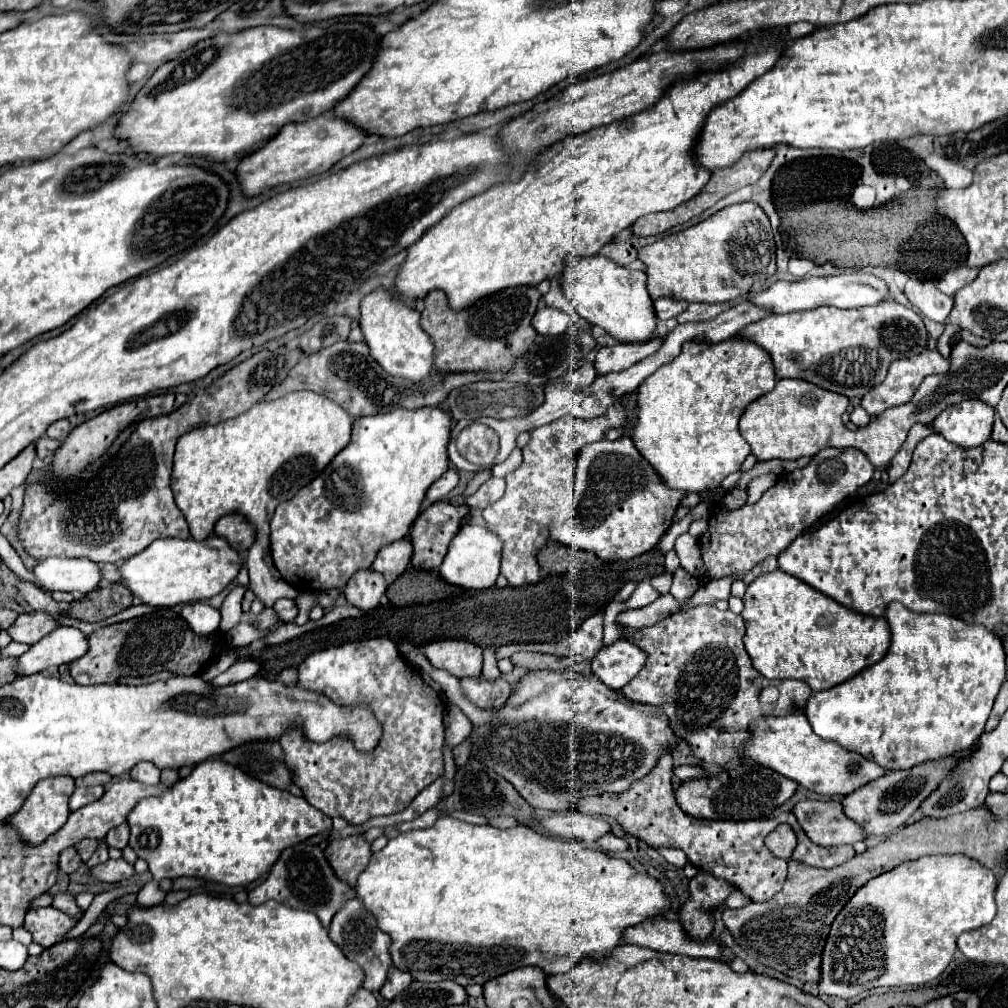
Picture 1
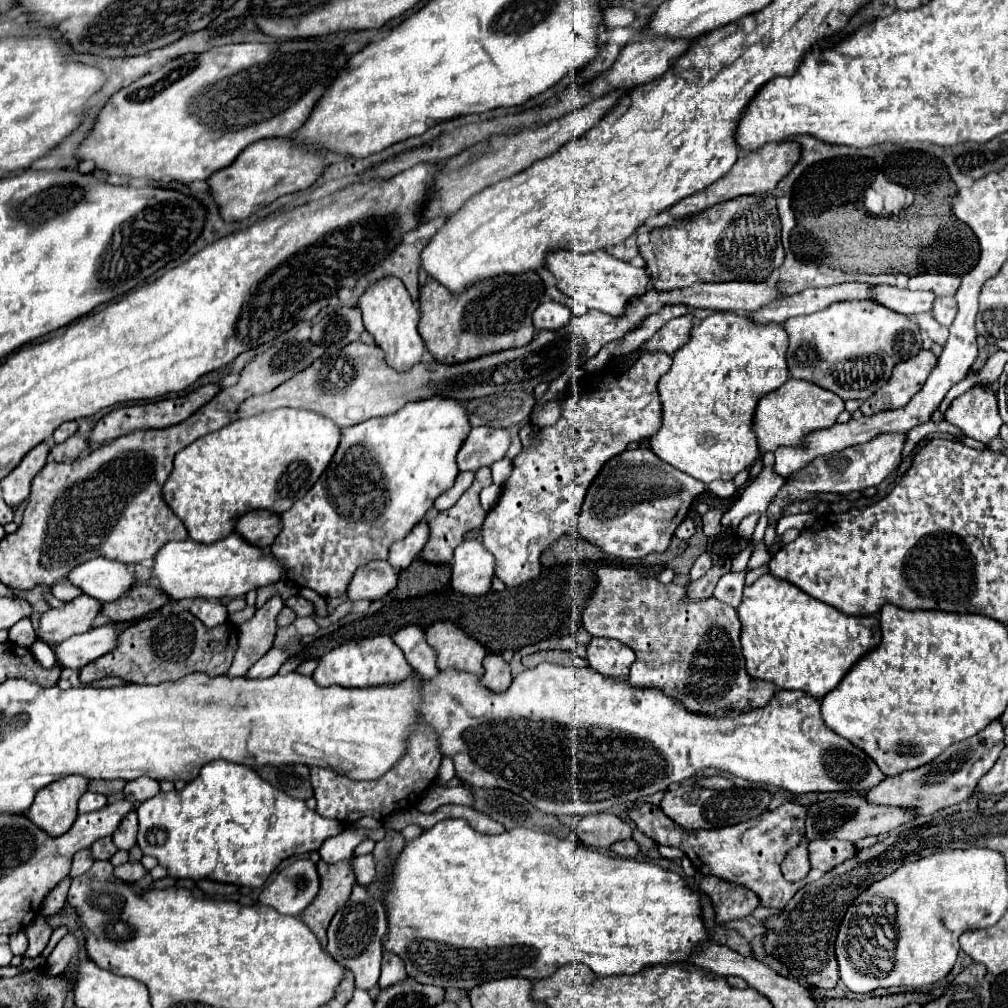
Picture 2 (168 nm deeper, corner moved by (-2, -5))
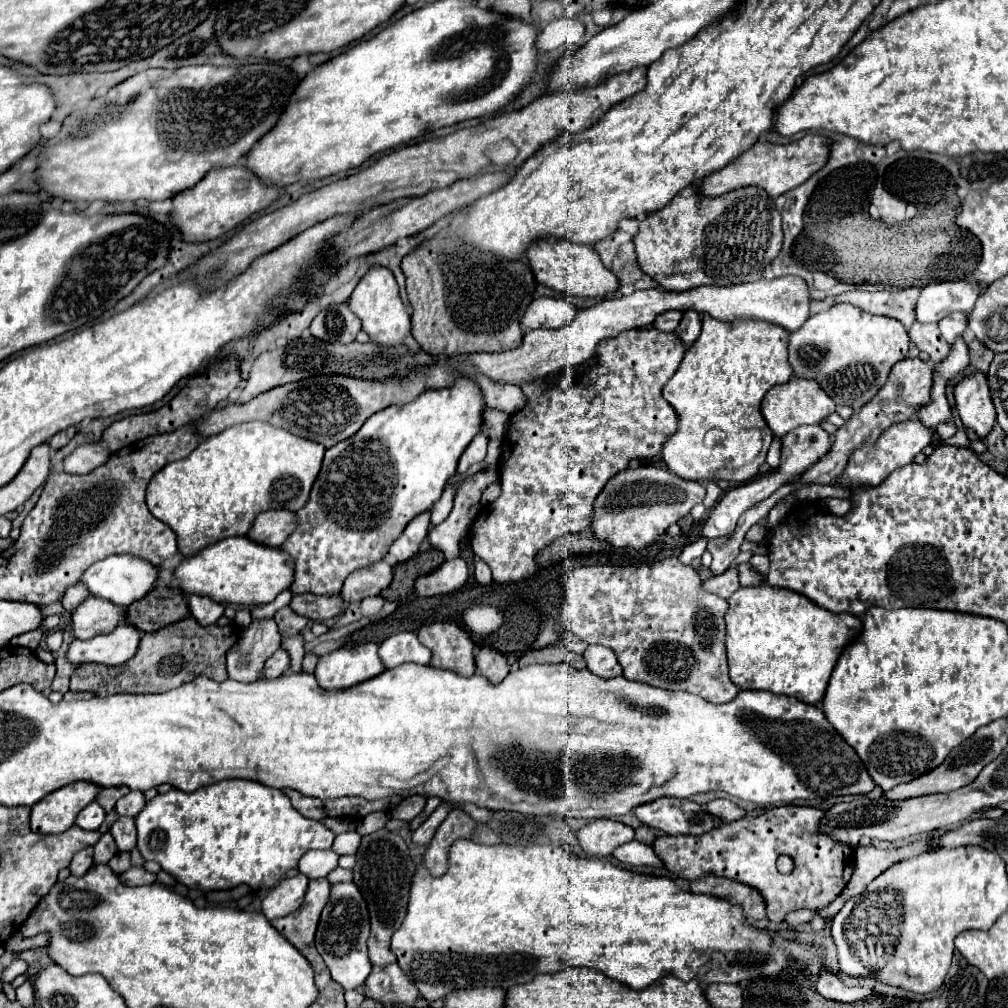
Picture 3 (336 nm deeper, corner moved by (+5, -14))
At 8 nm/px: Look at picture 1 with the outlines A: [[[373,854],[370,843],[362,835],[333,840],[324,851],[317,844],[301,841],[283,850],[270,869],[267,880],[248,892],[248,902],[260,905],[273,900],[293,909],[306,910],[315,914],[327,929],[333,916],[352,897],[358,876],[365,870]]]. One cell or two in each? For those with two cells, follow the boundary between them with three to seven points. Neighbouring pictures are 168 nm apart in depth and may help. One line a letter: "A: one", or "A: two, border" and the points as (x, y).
A: two, border (324, 851), (324, 856), (332, 871), (352, 889)

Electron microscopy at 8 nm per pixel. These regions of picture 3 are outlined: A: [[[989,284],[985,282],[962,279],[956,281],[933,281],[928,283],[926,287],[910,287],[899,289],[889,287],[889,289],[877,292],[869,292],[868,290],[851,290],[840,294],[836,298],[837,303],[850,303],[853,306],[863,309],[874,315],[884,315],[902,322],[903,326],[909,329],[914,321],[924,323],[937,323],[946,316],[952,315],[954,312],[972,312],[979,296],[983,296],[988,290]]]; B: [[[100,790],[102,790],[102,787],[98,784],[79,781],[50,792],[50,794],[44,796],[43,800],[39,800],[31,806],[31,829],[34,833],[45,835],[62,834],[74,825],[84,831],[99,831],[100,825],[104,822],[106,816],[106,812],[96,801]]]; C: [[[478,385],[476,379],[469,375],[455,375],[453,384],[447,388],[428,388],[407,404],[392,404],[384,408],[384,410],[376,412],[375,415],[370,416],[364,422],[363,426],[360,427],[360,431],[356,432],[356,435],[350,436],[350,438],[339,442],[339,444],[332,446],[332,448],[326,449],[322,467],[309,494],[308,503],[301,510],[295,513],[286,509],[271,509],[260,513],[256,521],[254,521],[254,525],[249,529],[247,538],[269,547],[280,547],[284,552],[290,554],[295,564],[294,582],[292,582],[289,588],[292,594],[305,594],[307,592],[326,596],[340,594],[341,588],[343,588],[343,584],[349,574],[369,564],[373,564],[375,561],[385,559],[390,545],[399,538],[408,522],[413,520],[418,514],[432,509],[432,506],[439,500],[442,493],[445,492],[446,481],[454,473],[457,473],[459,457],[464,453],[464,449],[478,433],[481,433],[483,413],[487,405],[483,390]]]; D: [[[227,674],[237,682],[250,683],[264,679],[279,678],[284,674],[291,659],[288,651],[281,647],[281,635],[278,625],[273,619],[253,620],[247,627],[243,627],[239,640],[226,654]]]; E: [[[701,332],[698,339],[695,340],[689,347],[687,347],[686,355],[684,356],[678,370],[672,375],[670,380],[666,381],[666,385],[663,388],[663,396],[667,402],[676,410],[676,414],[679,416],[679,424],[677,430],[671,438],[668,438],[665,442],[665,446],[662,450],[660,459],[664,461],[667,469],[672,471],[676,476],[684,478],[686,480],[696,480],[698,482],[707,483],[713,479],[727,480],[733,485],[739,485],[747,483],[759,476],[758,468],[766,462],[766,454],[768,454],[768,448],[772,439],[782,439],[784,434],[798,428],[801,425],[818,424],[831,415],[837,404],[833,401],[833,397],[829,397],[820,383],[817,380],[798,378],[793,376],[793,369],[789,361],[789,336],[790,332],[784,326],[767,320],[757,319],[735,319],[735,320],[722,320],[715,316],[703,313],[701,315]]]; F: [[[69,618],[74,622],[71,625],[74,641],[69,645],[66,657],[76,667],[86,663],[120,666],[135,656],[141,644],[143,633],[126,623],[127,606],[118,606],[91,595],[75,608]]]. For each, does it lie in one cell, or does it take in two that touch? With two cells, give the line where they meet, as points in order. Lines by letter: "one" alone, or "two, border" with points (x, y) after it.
A: two, border (921, 288), (914, 303), (915, 320)
B: two, border (95, 801), (88, 803), (77, 814), (74, 821), (75, 824)
C: two, border (296, 513), (297, 525), (279, 546)
D: two, border (281, 647), (264, 663), (262, 668), (263, 676)
E: two, border (793, 376), (772, 387), (761, 400), (761, 413), (767, 426), (775, 436)
F: two, border (125, 622), (108, 633), (99, 633), (86, 639), (74, 639)

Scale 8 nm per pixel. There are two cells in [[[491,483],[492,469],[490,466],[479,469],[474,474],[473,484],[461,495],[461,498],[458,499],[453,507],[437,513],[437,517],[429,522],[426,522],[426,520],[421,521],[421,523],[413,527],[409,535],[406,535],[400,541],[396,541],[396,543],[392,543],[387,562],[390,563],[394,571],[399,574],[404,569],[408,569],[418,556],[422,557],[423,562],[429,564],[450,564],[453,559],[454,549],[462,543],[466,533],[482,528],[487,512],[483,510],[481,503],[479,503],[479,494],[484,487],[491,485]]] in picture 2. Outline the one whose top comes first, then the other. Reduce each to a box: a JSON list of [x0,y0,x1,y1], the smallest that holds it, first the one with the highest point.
[[420,466,492,564],[387,520,428,574]]

